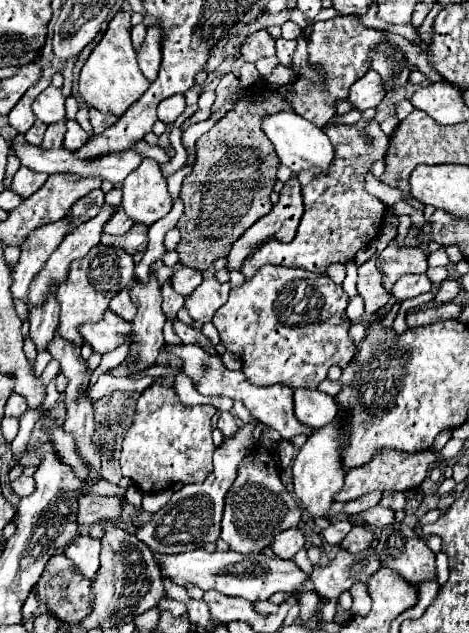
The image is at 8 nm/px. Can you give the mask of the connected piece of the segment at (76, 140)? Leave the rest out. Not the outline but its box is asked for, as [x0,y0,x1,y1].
[63,120,89,150]

